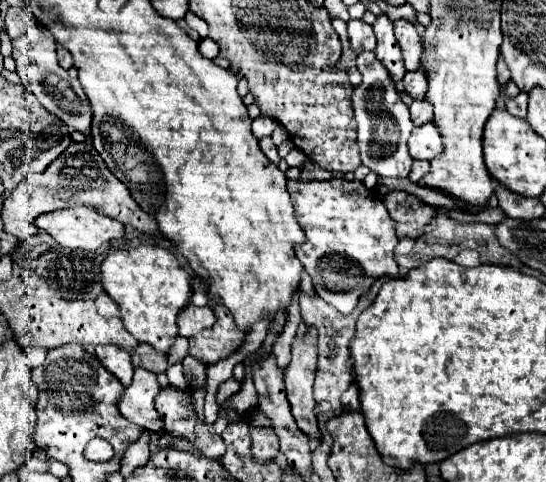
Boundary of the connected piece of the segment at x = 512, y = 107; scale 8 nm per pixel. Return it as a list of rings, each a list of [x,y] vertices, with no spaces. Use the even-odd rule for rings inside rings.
[[[519,93],[513,99],[505,99],[505,105],[507,105],[507,111],[511,115],[517,115],[517,117],[523,119],[527,115],[527,101],[529,101],[529,95],[527,93]]]

